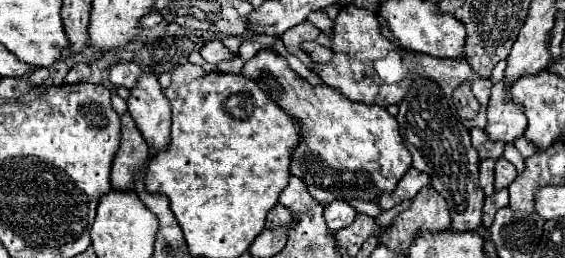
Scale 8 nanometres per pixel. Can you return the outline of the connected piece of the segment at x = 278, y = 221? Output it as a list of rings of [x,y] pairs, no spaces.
[[[280,203],[268,213],[268,221],[266,221],[266,227],[268,229],[286,229],[292,221],[292,215],[286,207],[282,207]]]

